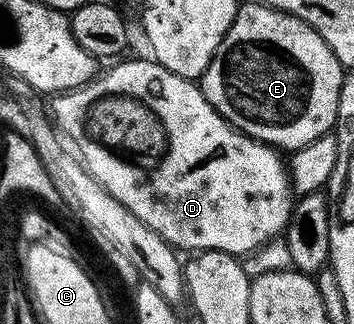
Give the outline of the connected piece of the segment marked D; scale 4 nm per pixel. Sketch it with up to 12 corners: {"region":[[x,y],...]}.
{"region":[[109,65],[51,99],[90,176],[177,251],[288,227],[281,151],[193,79]]}

